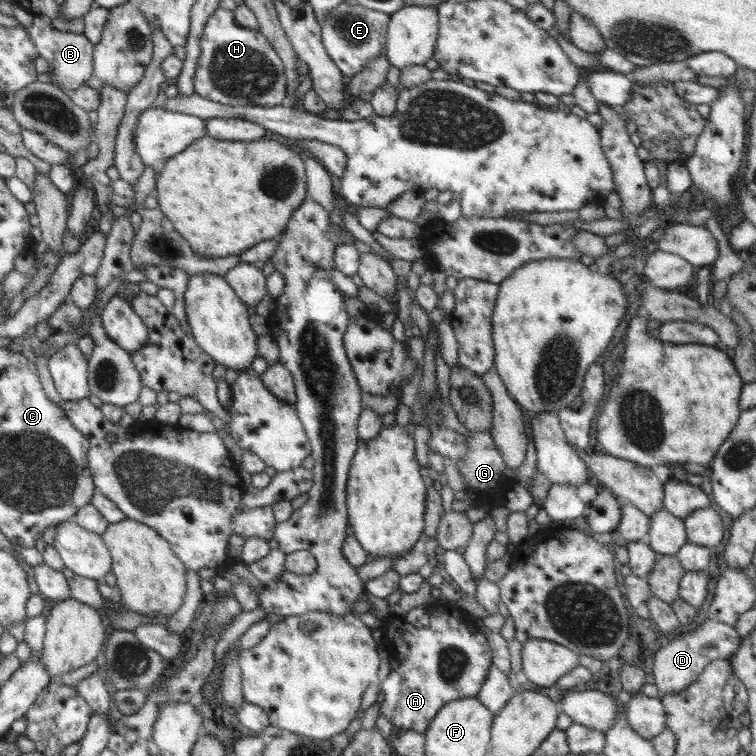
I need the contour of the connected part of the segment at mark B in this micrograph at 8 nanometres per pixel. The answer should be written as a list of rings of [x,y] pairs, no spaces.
[[[34,15],[31,26],[24,27],[30,40],[34,43],[39,57],[42,57],[50,65],[50,78],[53,85],[68,94],[70,91],[80,89],[86,81],[94,75],[92,44],[83,34],[70,33],[70,31],[58,31],[52,27],[52,19],[43,15]]]

